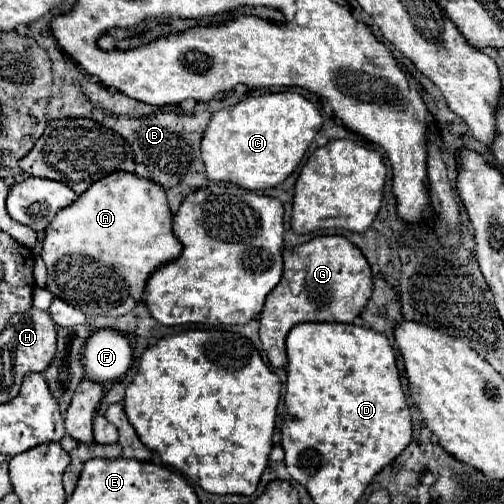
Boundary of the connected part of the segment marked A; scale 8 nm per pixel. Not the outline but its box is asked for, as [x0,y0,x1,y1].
[41,172,181,318]

